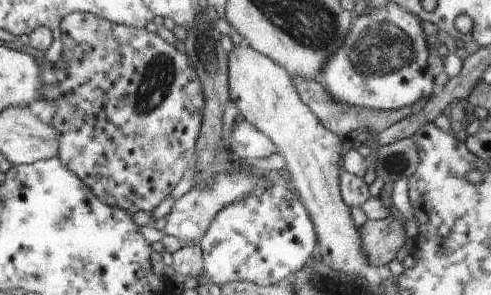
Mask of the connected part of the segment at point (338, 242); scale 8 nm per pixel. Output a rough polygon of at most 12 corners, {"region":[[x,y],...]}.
{"region":[[242,43],[229,100],[286,159],[317,234],[315,255],[369,264],[339,181],[346,141],[292,76]]}

